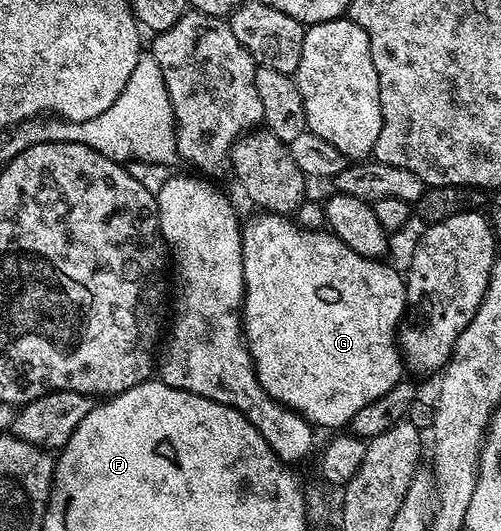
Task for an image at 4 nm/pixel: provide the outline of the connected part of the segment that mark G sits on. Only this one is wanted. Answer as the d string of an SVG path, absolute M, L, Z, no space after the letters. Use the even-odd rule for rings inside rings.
M322 229L316 230L315 235L307 235L307 271L303 271L303 275L295 275L295 283L291 283L291 279L287 279L287 283L283 283L283 287L279 287L279 279L275 279L275 287L271 287L271 283L267 283L267 287L263 287L263 279L251 279L251 291L243 291L243 309L241 312L243 337L247 341L251 360L255 363L255 372L259 378L259 384L265 389L265 393L269 393L269 397L273 397L278 403L289 408L290 411L302 415L308 423L316 428L335 427L331 429L343 429L350 424L353 413L365 409L365 405L377 401L377 397L389 393L389 389L393 389L393 385L401 382L402 375L399 374L404 374L405 367L401 362L397 336L407 310L407 285L400 272L398 275L387 264L387 261L366 259L364 255L353 253L353 249L349 249L349 245L345 245L337 236ZM311 243L315 243L315 251L319 251L319 259L315 259L315 263L311 263Z

